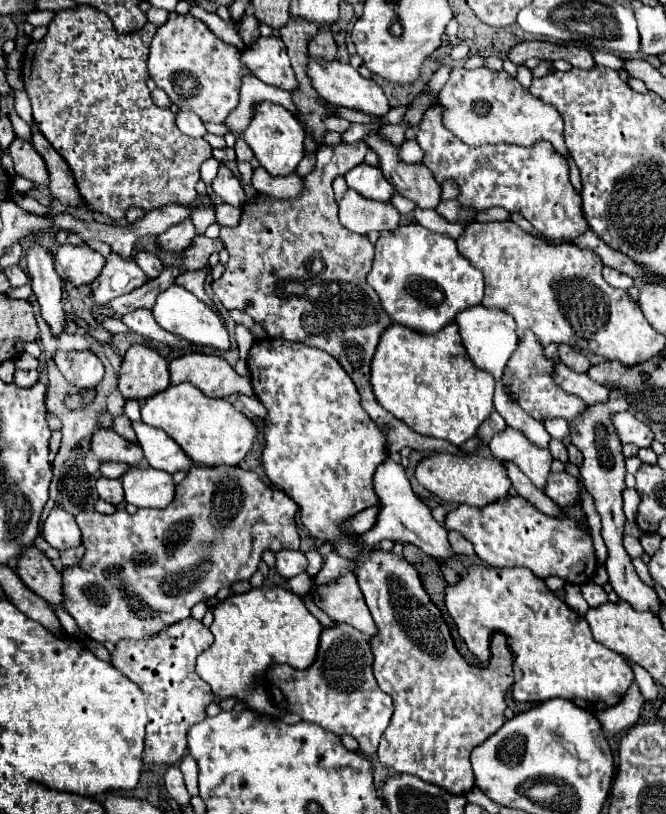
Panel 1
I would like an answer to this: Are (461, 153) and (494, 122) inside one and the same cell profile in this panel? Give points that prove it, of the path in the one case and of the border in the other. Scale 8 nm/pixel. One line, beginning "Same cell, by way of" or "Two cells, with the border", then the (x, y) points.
Two cells, with the border (438, 104), (444, 107), (444, 126), (456, 138), (470, 146), (481, 146), (487, 143), (529, 146), (536, 142), (547, 140), (566, 158)

